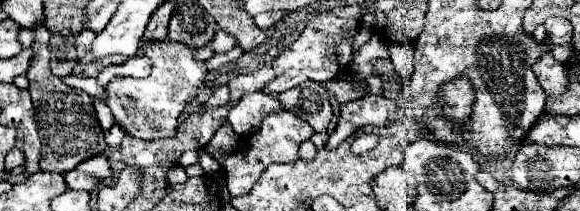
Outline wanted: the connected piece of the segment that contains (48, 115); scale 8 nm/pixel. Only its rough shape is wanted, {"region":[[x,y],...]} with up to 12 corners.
{"region":[[31,31],[27,77],[41,171],[65,173],[107,143],[93,99],[51,73],[51,33]]}

